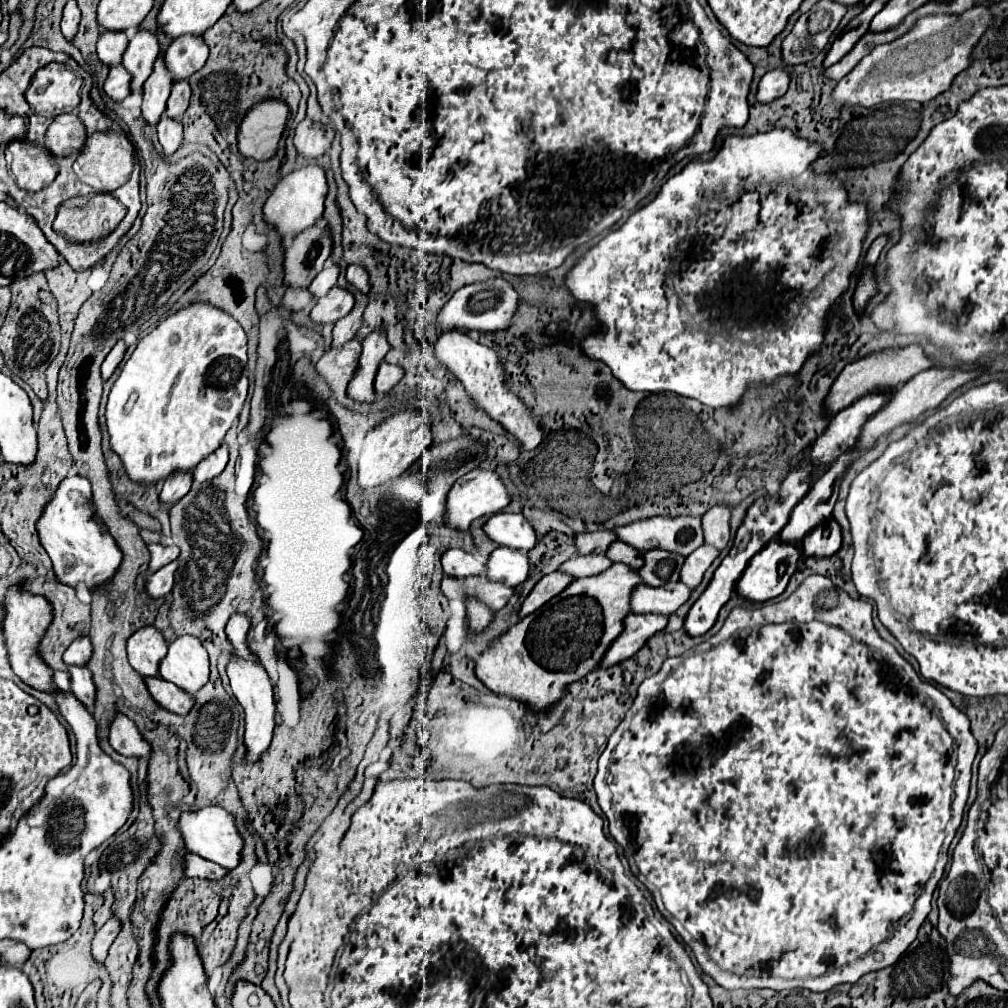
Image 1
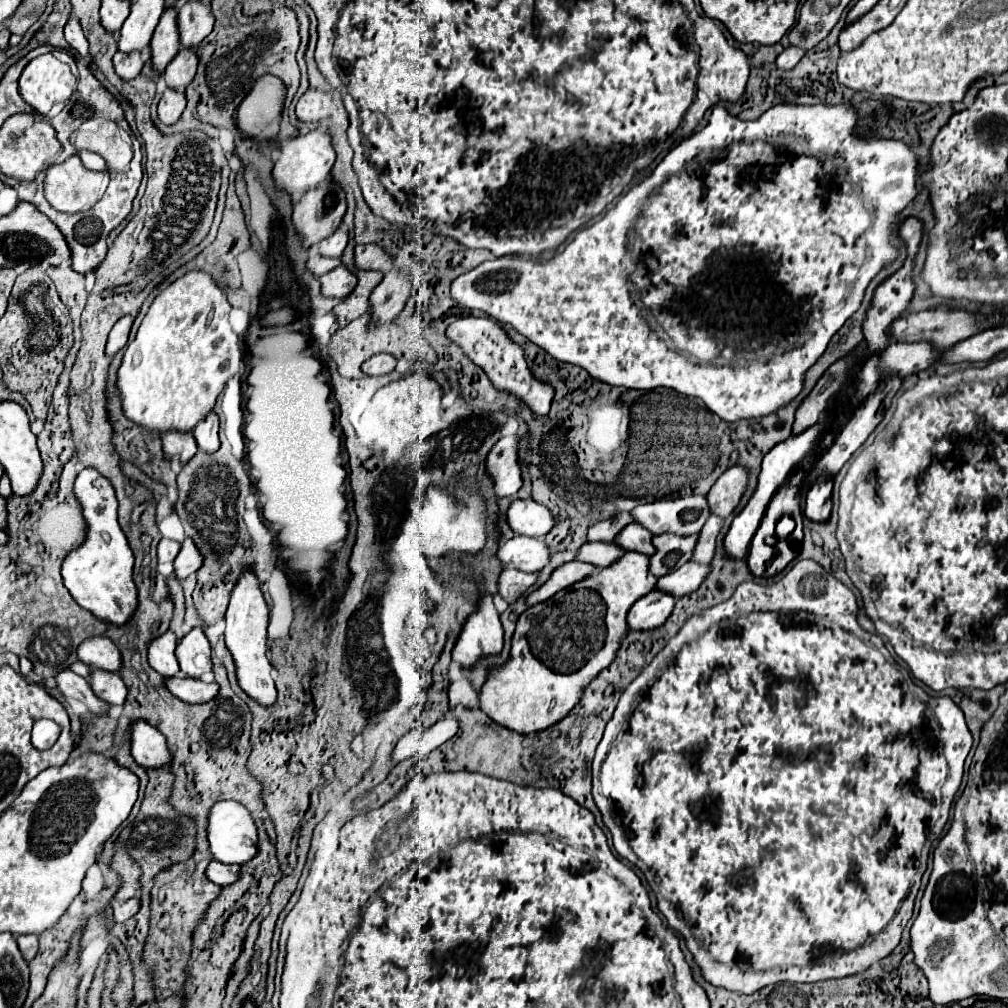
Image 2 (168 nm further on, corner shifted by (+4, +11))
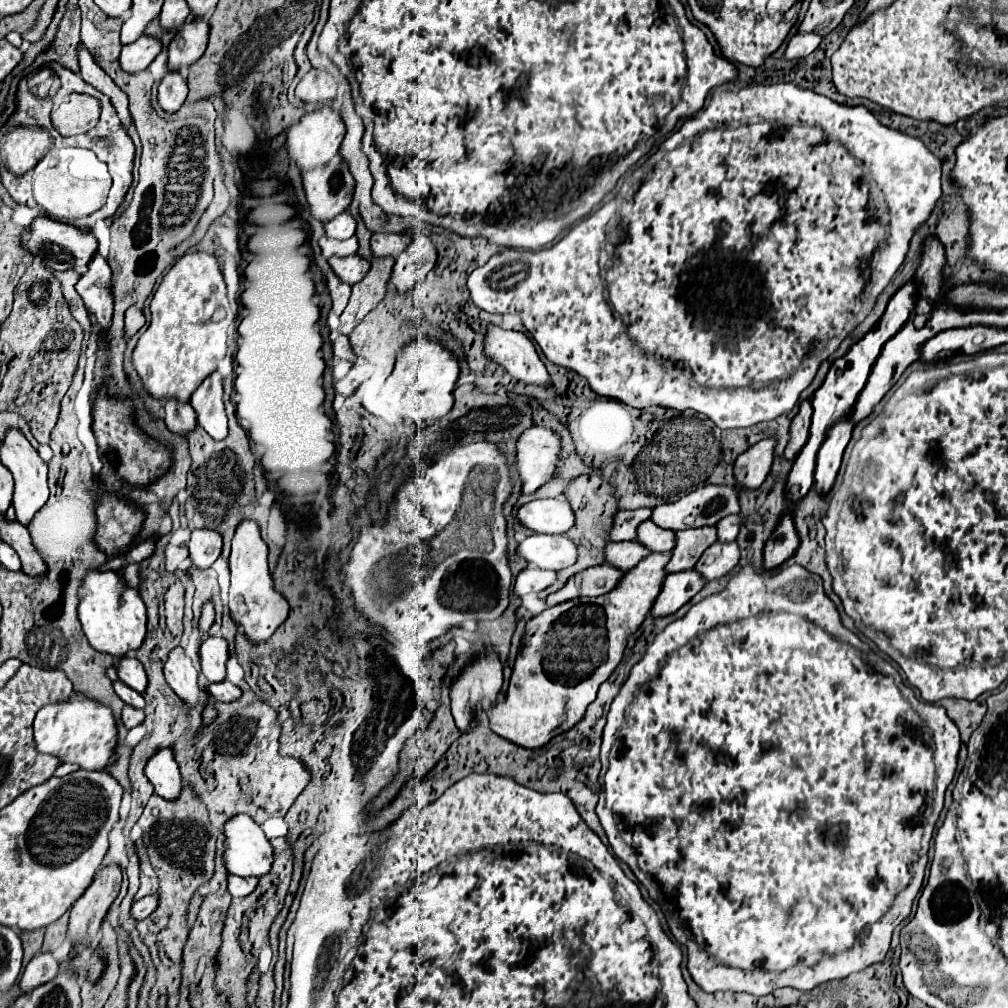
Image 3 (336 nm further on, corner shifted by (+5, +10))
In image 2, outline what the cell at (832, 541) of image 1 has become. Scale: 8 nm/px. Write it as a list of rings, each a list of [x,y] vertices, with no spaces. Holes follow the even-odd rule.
[[[819,479],[805,497],[805,517],[815,523],[829,521],[831,515],[831,487],[833,479]]]

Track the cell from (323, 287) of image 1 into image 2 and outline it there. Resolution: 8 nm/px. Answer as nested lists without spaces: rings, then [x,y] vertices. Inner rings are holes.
[[[337,229],[331,237],[327,237],[325,241],[319,243],[319,255],[323,257],[341,257],[343,251],[345,251],[345,245],[347,245],[347,233]]]

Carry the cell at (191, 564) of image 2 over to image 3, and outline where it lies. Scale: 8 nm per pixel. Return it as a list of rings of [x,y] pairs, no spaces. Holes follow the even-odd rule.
[[[196,528],[192,532],[192,540],[190,540],[190,558],[194,562],[194,566],[198,568],[210,568],[220,552],[222,552],[222,538],[218,530],[204,530],[204,528]]]

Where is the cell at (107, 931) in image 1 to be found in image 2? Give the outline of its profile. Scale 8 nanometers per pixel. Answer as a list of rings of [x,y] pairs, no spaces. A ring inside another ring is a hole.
[[[131,897],[129,901],[113,907],[113,921],[115,923],[123,923],[129,917],[133,917],[137,913],[137,909],[139,909],[139,899],[137,897]]]

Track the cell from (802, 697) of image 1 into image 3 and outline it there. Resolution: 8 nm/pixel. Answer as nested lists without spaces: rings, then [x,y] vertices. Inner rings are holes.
[[[750,564],[734,574],[722,592],[710,594],[702,602],[694,604],[684,618],[668,624],[654,638],[642,660],[632,668],[630,678],[624,682],[618,698],[610,706],[600,748],[602,768],[599,778],[603,780],[604,777],[606,802],[598,800],[595,811],[602,828],[606,830],[608,826],[606,836],[616,857],[630,867],[637,880],[648,890],[650,898],[660,902],[670,932],[680,944],[686,946],[688,970],[704,992],[730,990],[766,996],[784,986],[808,992],[828,980],[846,978],[852,972],[860,972],[876,962],[882,962],[890,948],[892,930],[911,913],[913,902],[924,882],[928,851],[944,804],[944,792],[956,772],[960,732],[946,716],[942,706],[922,702],[914,693],[910,697],[900,696],[894,678],[880,674],[870,666],[868,656],[864,654],[869,651],[867,644],[840,624],[834,604],[824,594],[820,576],[798,564],[792,564],[774,576],[764,578]],[[617,822],[624,828],[626,842],[630,842],[632,848],[619,838]]]

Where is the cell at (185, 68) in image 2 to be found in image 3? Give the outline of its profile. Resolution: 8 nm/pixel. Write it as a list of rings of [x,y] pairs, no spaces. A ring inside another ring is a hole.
[[[192,18],[186,20],[168,46],[168,68],[184,70],[204,54],[206,44],[208,44],[208,20],[200,22],[192,22]]]

